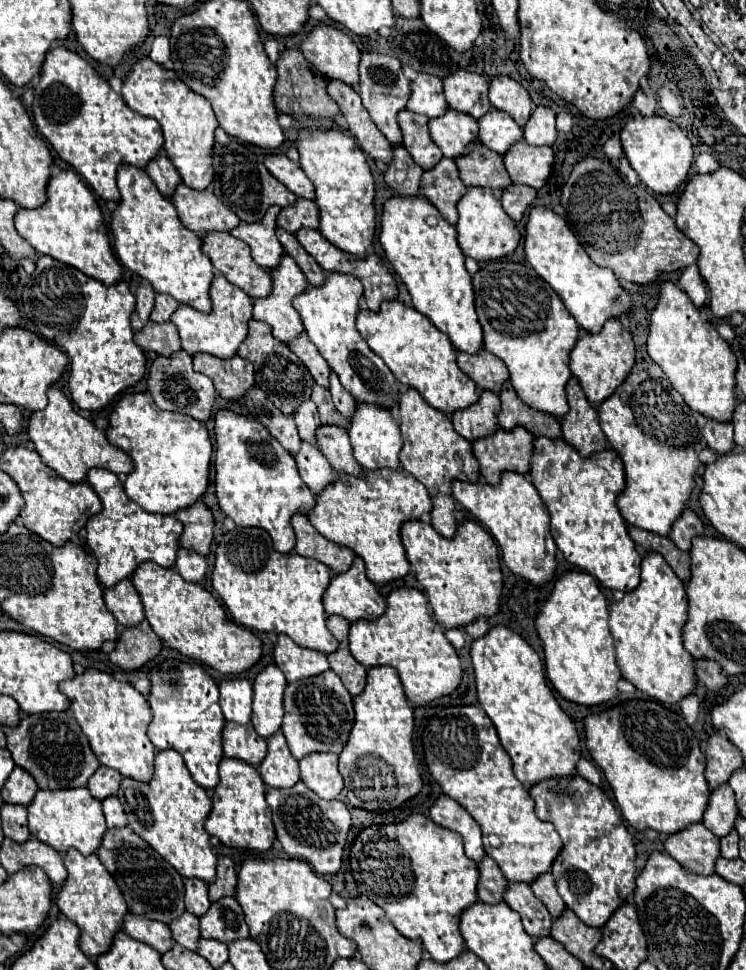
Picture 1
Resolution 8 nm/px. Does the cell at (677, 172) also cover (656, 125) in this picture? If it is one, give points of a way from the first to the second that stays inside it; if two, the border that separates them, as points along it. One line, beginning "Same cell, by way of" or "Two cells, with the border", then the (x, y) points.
Same cell, by way of (670, 151)

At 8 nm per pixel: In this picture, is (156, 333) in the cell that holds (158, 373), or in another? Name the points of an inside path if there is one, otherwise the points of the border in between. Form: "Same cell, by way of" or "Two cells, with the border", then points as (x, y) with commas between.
Two cells, with the border (158, 356), (172, 357), (173, 354), (179, 353), (182, 349)

